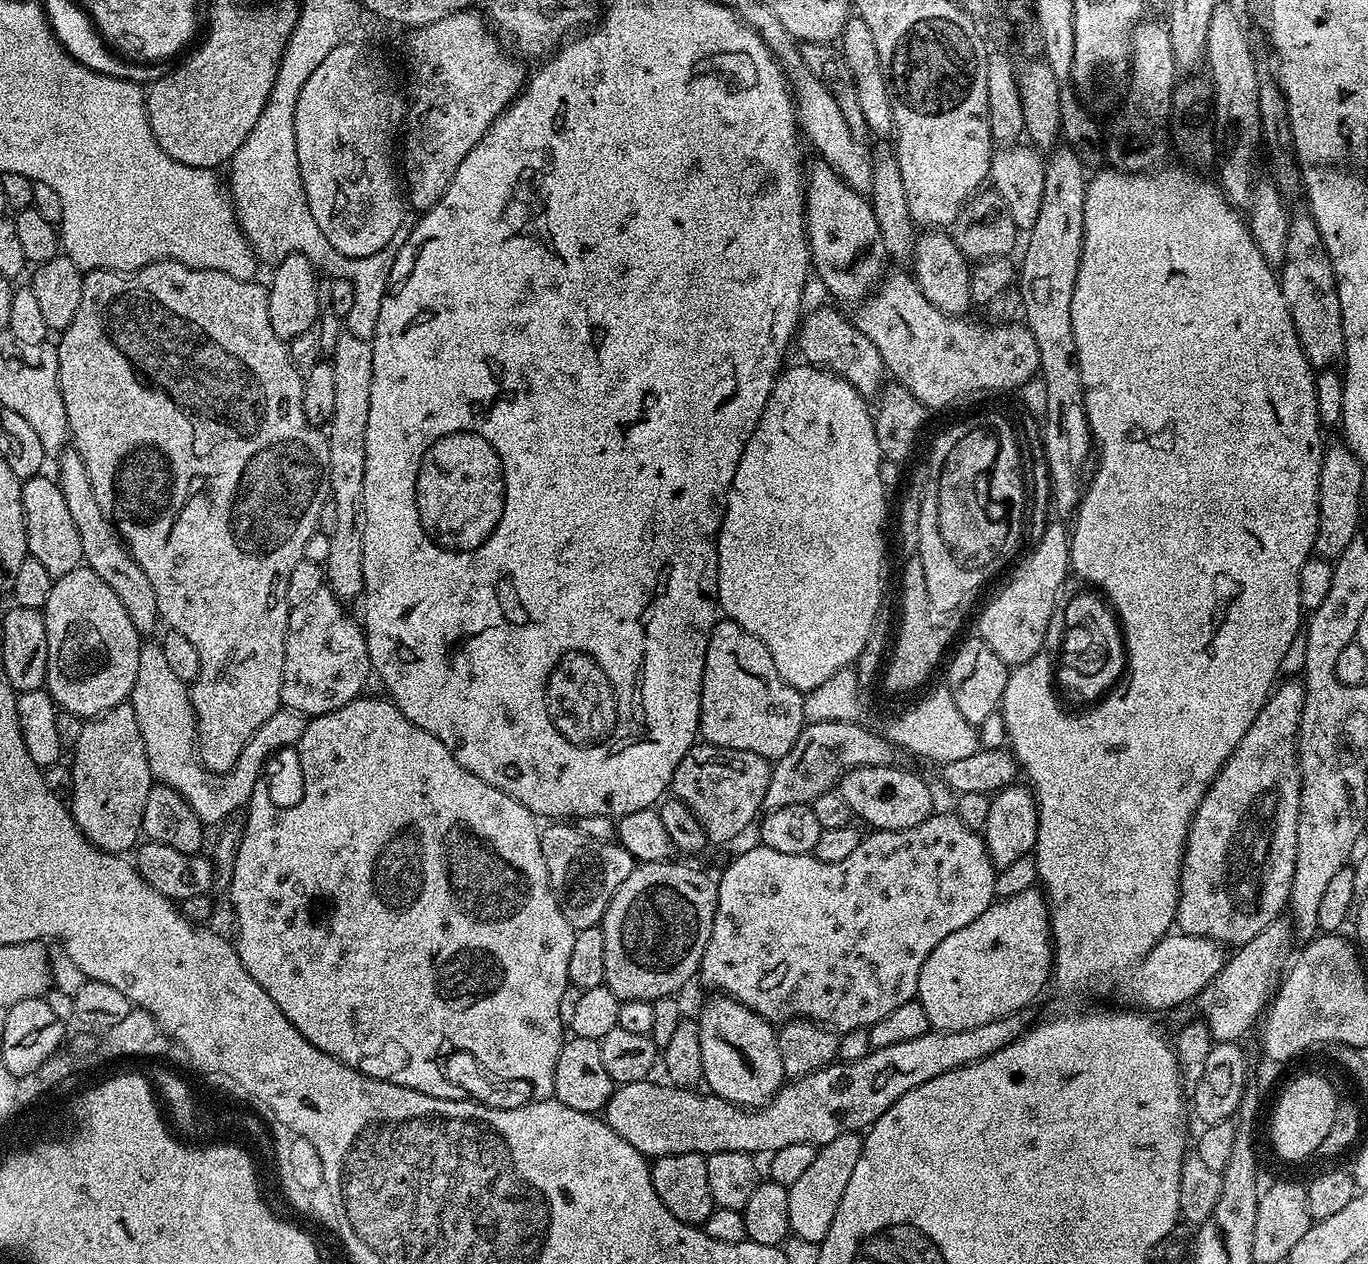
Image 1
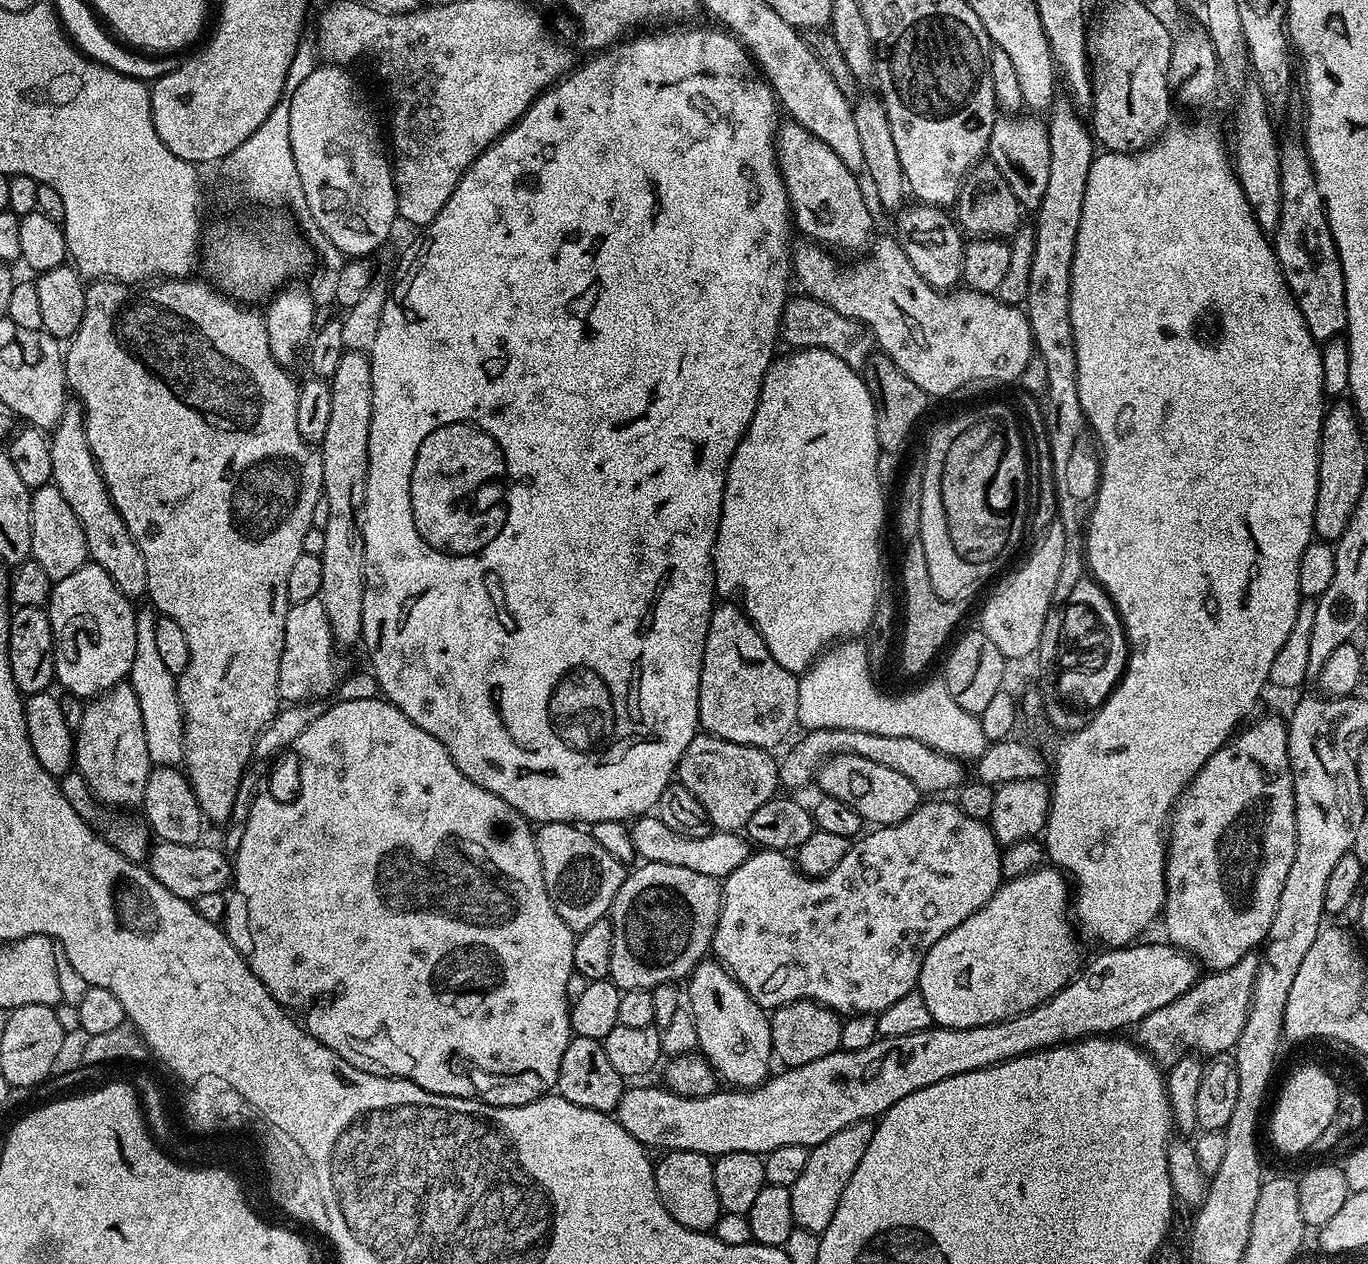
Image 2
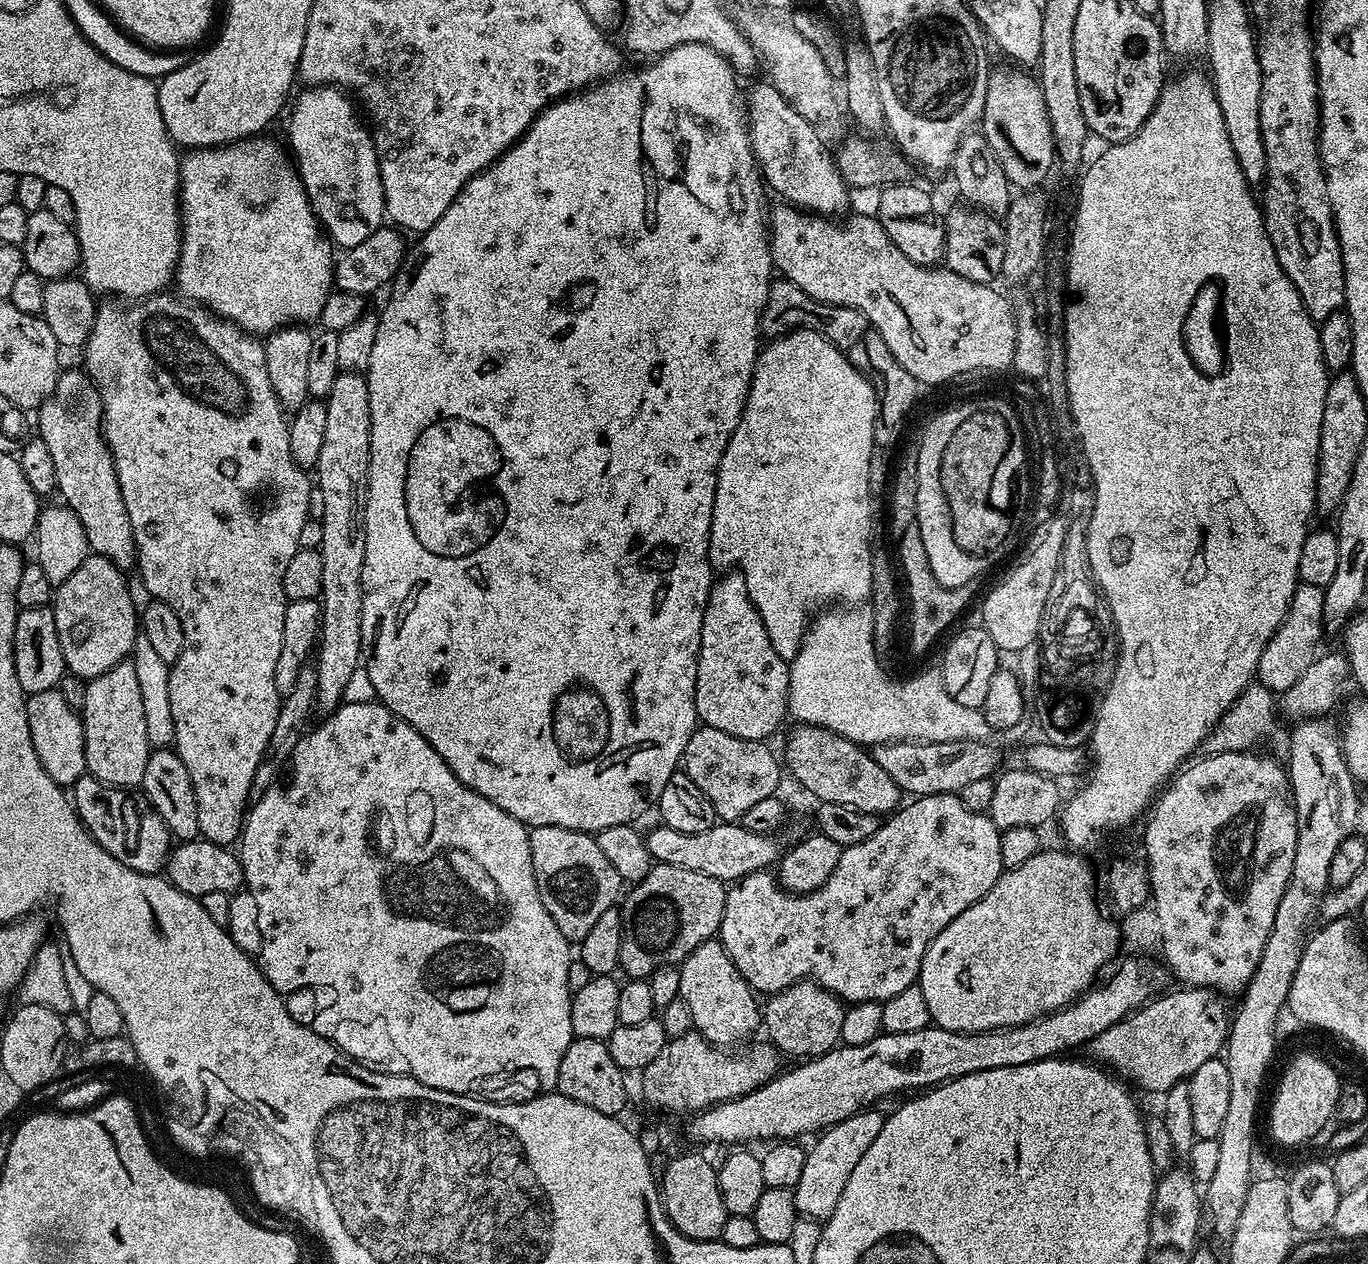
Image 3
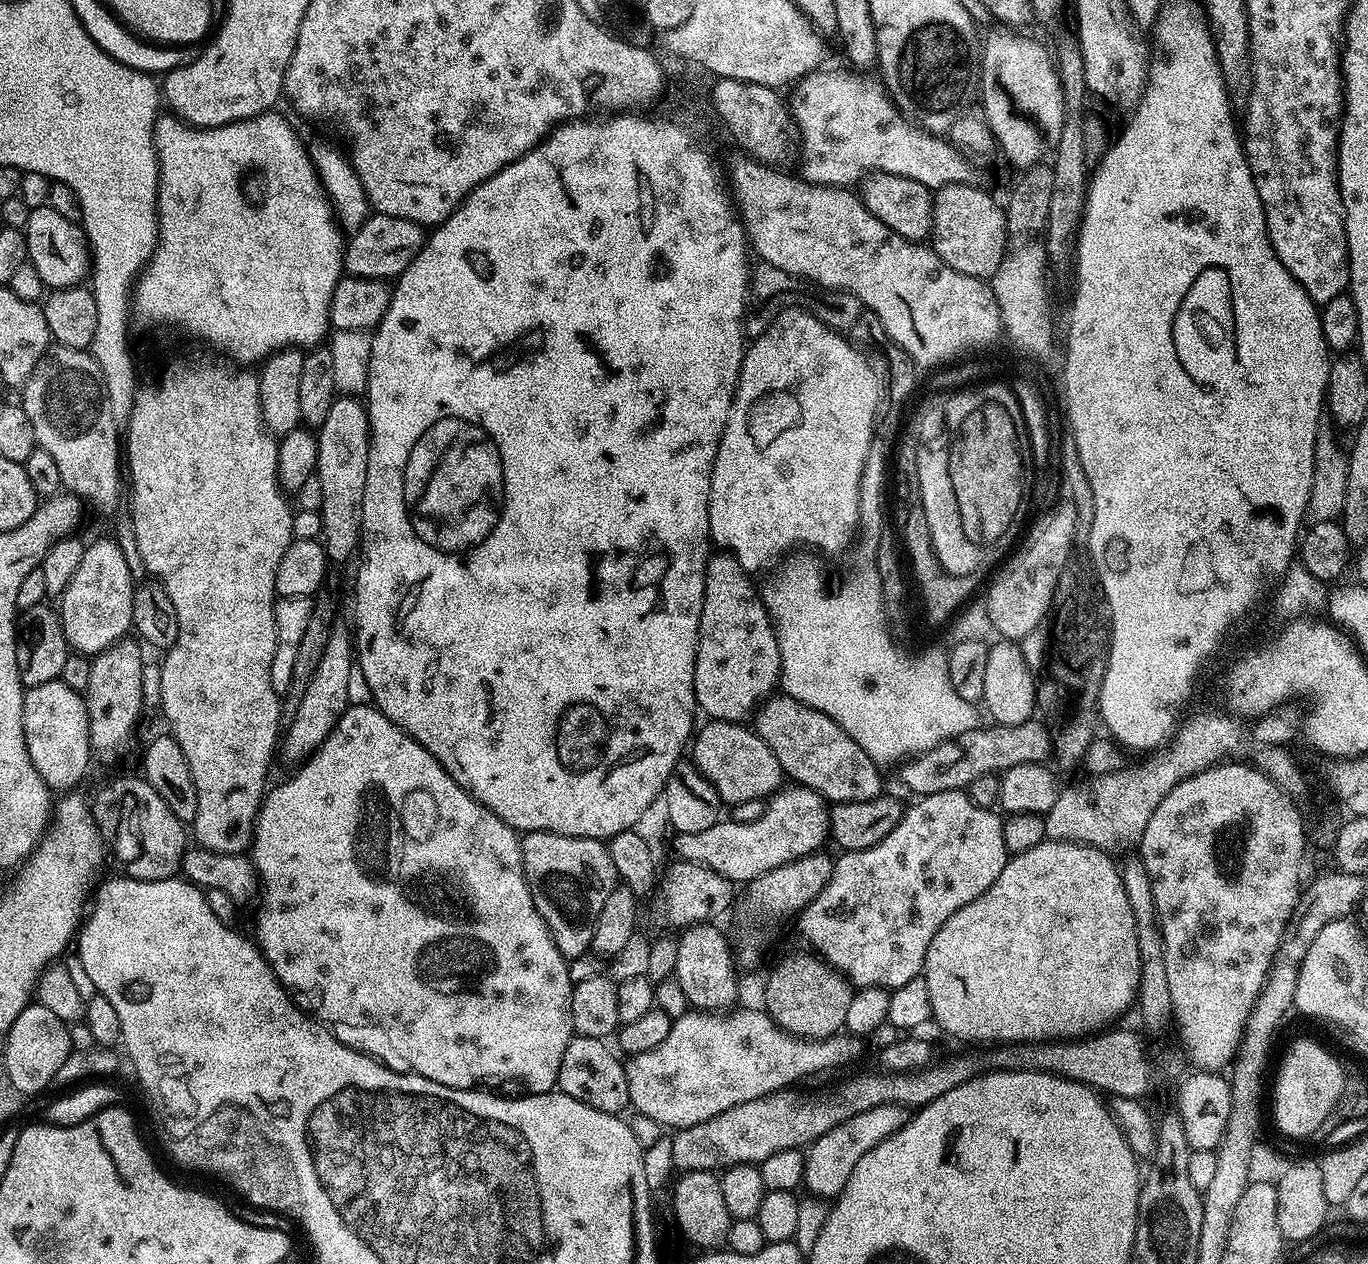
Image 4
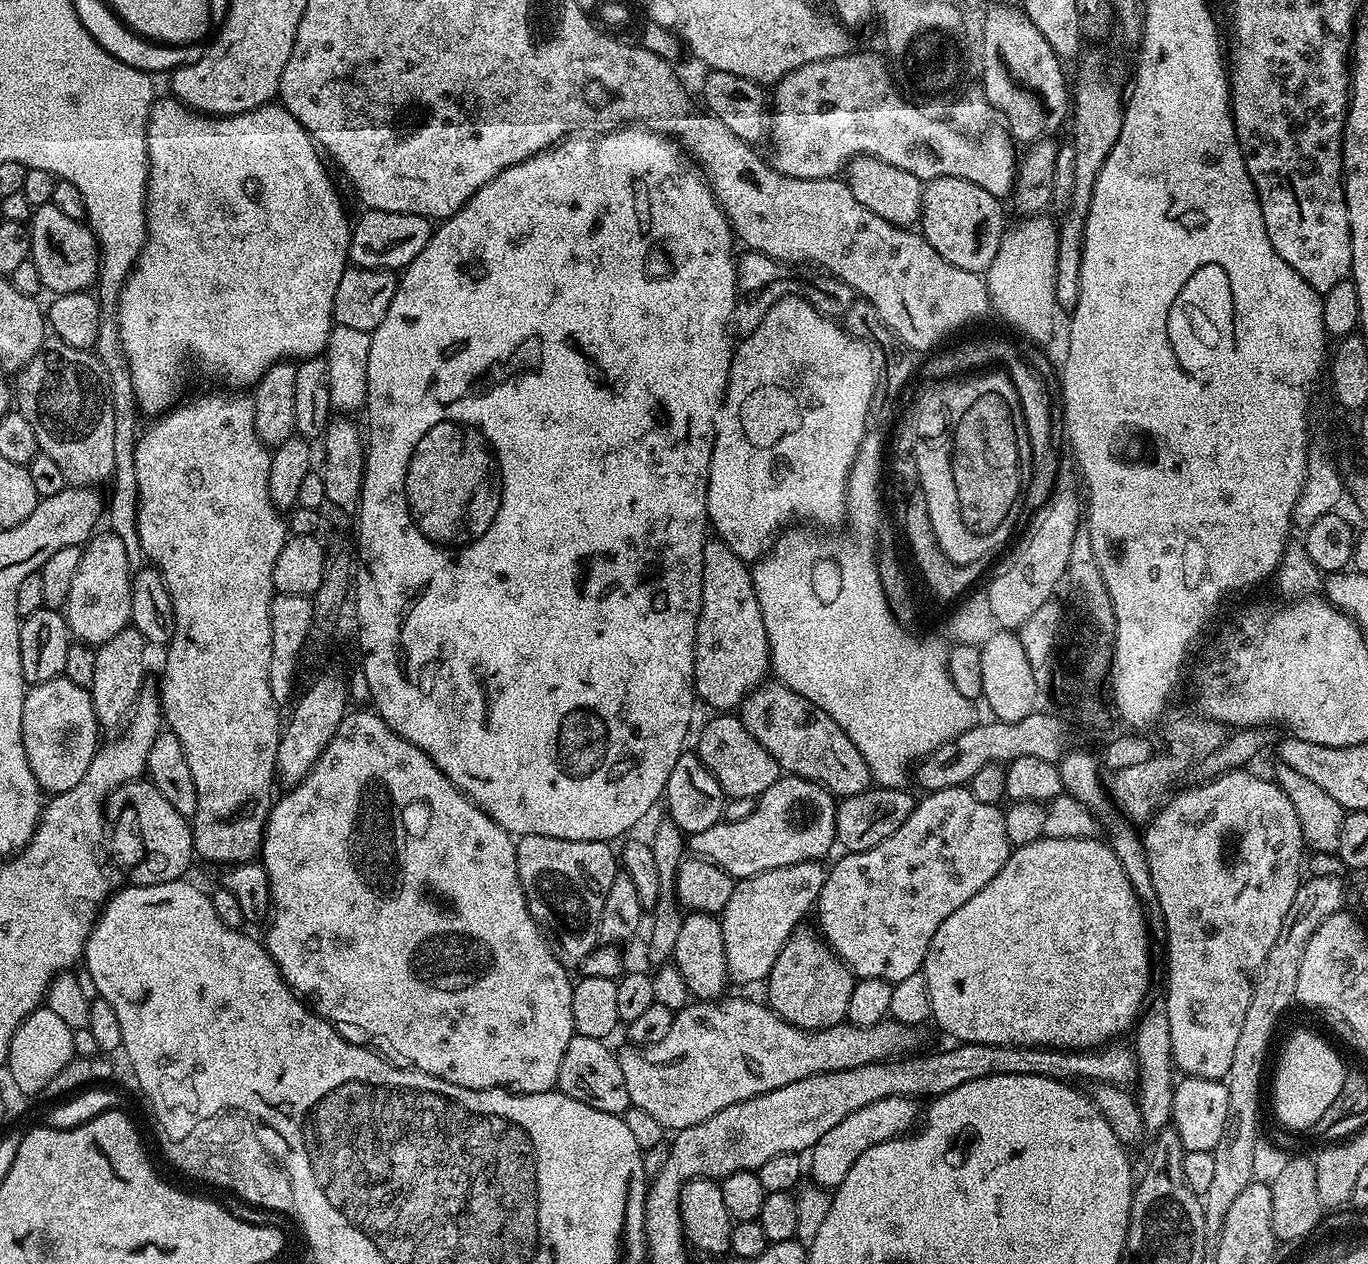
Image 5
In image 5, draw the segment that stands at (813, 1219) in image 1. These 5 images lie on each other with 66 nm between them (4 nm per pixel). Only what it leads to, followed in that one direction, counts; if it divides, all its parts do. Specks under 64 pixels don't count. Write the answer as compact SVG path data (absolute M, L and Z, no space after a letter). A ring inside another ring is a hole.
M906 1096L878 1098L878 1102L870 1102L870 1106L862 1106L854 1110L854 1114L846 1114L846 1118L838 1122L838 1126L833 1126L827 1134L822 1134L822 1138L818 1138L818 1142L811 1148L811 1179L821 1188L835 1190L842 1178L850 1174L850 1166L854 1166L854 1162L858 1162L858 1158L862 1158L862 1154L870 1150L870 1146L878 1146L901 1135L904 1127L916 1116L916 1104L915 1099Z

